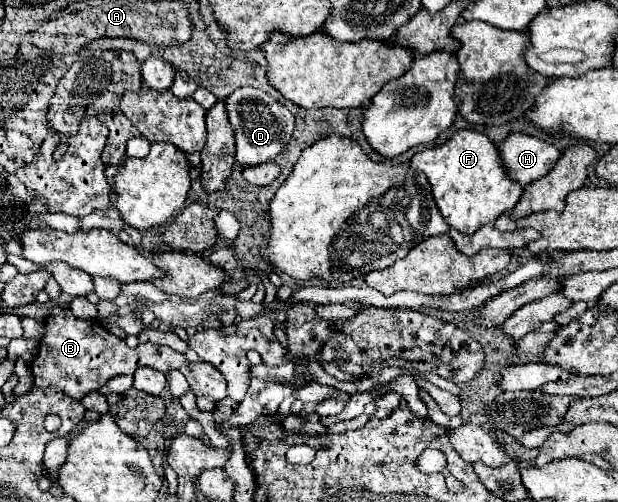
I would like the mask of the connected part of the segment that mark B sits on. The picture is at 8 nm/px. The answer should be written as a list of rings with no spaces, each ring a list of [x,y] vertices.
[[[53,308],[49,314],[45,322],[45,336],[41,338],[39,344],[39,354],[31,362],[31,372],[37,388],[55,388],[79,400],[83,398],[83,394],[99,390],[101,386],[107,384],[107,380],[115,376],[133,374],[139,366],[149,366],[161,370],[163,374],[179,370],[187,378],[193,394],[207,394],[213,396],[215,400],[223,400],[227,396],[225,378],[223,374],[219,374],[219,370],[215,370],[215,366],[207,362],[189,362],[183,354],[167,346],[155,346],[151,342],[139,344],[137,348],[129,348],[125,340],[111,334],[97,320],[79,320],[71,312],[65,312],[63,308]]]

